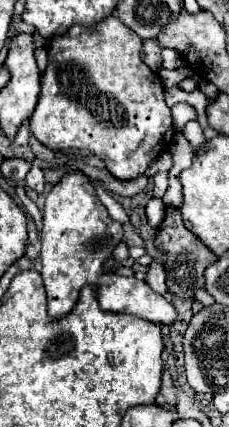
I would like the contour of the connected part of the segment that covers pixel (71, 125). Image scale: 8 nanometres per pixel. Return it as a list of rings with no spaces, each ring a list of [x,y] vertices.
[[[107,16],[93,28],[77,24],[69,28],[69,32],[53,36],[49,44],[49,64],[41,76],[39,104],[29,118],[31,134],[51,150],[77,148],[93,152],[119,180],[131,180],[143,174],[151,160],[171,146],[175,128],[171,124],[171,110],[163,98],[163,82],[157,72],[141,62],[139,52],[141,38],[125,28],[117,16]]]

